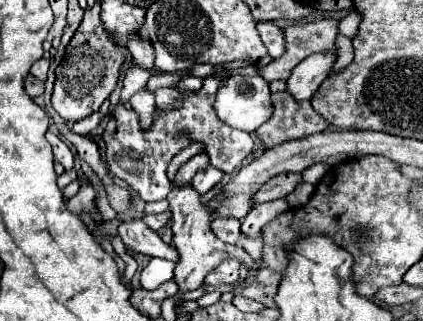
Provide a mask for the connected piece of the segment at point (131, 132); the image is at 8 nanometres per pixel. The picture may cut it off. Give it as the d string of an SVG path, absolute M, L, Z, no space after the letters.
M229 75L209 77L207 85L203 85L201 91L179 101L173 111L155 113L155 125L151 131L141 131L139 117L135 111L117 107L103 133L109 171L115 177L123 179L131 189L135 189L143 201L159 201L159 199L165 199L169 193L167 165L173 159L173 155L177 155L183 147L191 145L193 141L205 141L205 145L207 145L205 153L209 155L211 165L215 165L223 173L233 173L243 163L243 159L247 159L251 155L253 139L249 133L239 131L239 129L229 127L223 121L219 121L219 117L213 109L215 93L227 77Z

